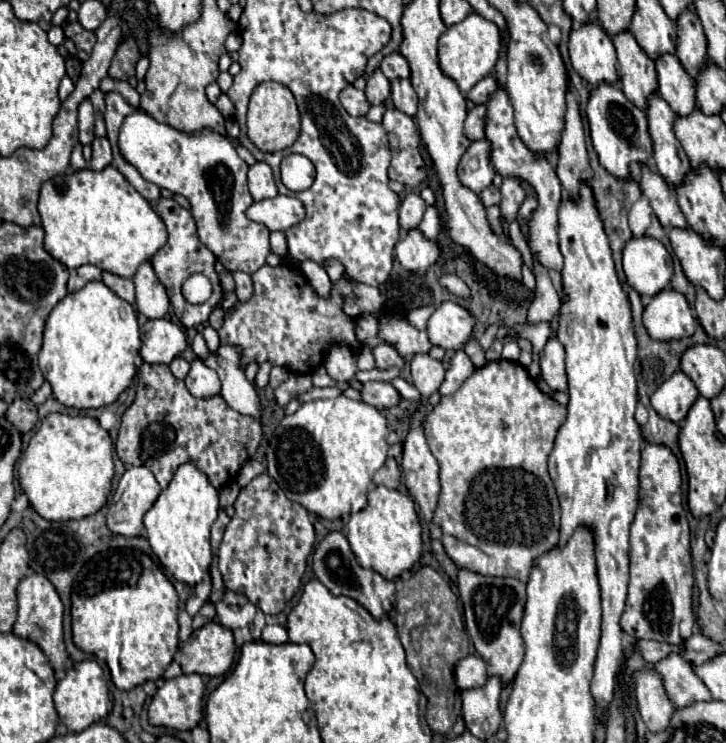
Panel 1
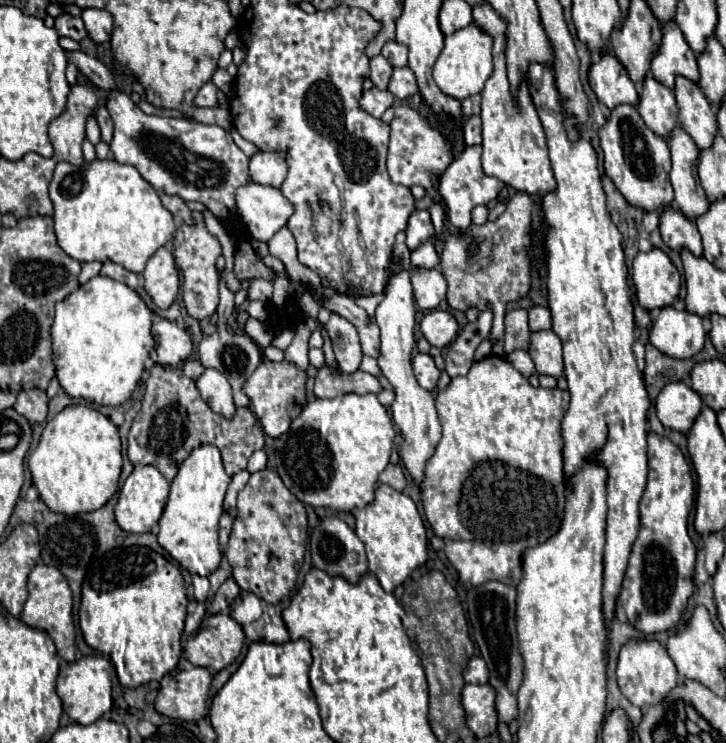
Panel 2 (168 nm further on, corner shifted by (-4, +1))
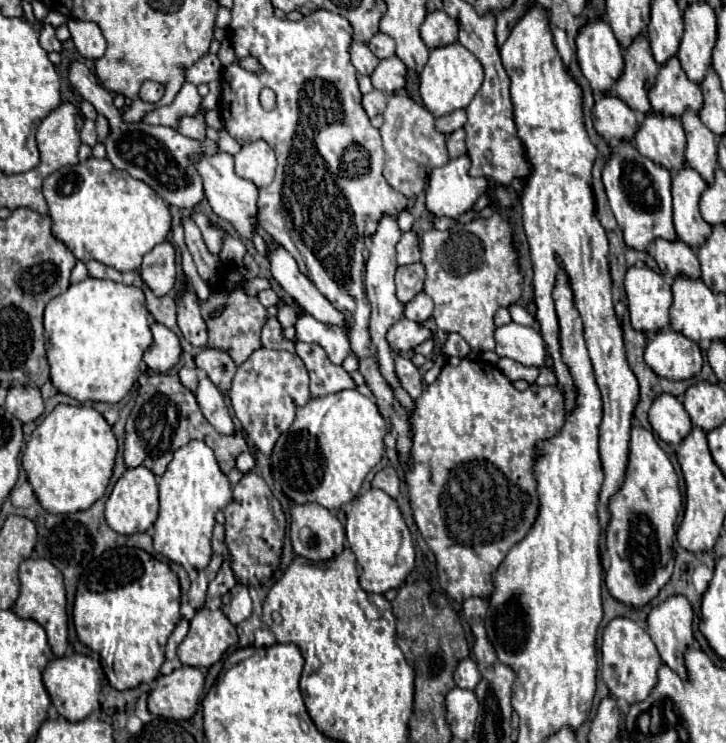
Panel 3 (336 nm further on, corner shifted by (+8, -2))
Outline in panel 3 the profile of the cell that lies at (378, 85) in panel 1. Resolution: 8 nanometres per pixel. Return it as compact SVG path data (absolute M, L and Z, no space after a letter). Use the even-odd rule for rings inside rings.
M356 41L350 47L350 55L352 55L352 65L360 75L372 75L372 71L380 61L364 43L356 43Z

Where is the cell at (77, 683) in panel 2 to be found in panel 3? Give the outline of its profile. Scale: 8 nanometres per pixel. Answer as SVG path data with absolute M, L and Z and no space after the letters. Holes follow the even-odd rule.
M72 655L52 659L42 673L46 691L52 705L64 719L86 719L92 711L100 709L100 663L88 655Z

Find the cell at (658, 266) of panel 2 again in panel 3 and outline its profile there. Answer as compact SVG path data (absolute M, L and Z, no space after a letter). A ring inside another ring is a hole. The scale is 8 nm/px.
M630 267L624 277L632 327L638 331L660 331L670 325L670 285L650 267Z

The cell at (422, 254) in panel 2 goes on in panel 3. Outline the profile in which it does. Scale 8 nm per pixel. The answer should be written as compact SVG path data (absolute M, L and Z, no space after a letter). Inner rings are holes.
M412 263L408 267L398 267L396 271L396 293L402 303L408 303L424 287L424 265Z

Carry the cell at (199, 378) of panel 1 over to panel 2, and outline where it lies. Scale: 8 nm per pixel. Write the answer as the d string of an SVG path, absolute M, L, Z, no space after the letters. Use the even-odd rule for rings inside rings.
M214 368L204 370L204 374L196 380L196 386L200 388L200 394L204 396L204 400L208 402L208 406L224 416L224 418L232 418L236 412L236 406L232 402L232 388L228 384L228 380L224 378L224 374L216 372Z

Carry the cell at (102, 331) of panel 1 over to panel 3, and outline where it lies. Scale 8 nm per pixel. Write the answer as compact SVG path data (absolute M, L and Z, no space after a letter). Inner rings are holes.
M88 277L54 297L44 311L52 385L72 399L118 403L134 385L138 363L152 343L144 293L110 279Z

